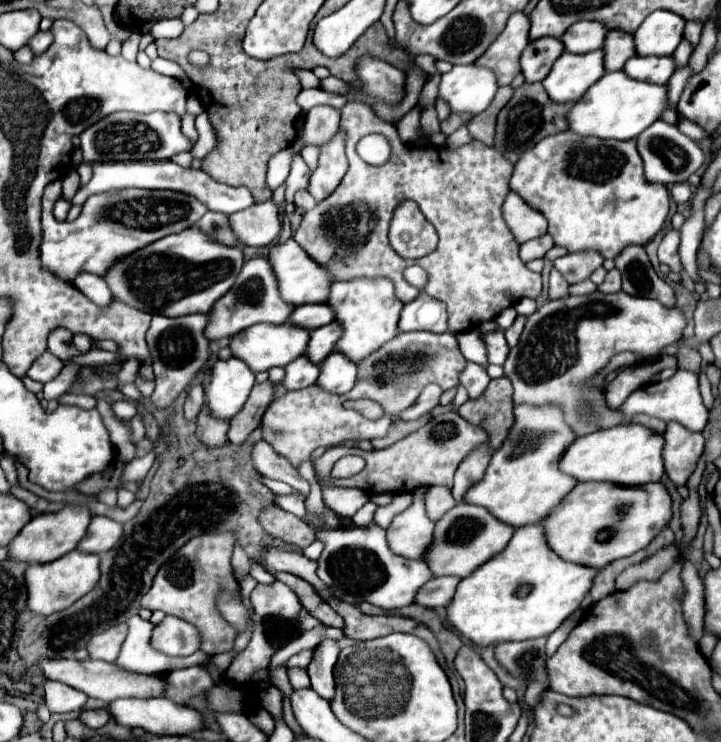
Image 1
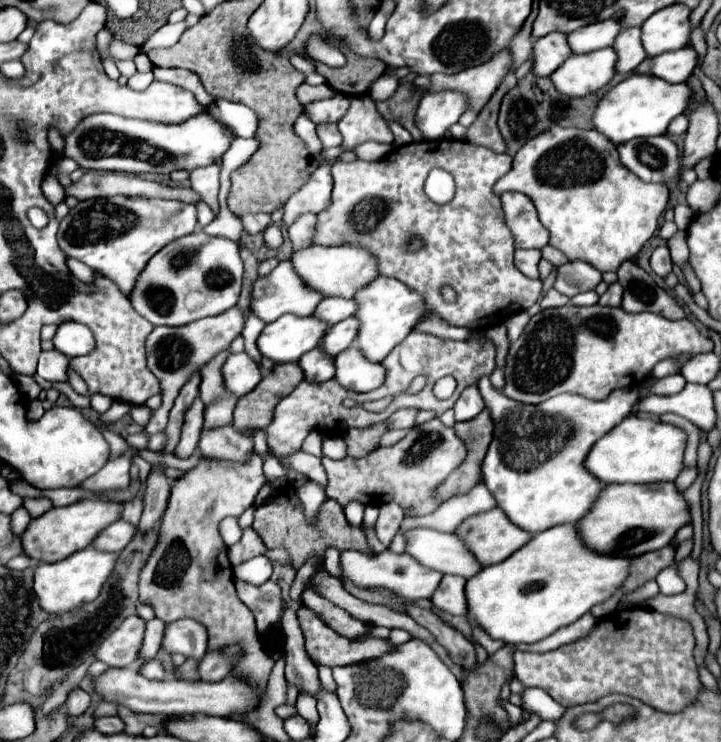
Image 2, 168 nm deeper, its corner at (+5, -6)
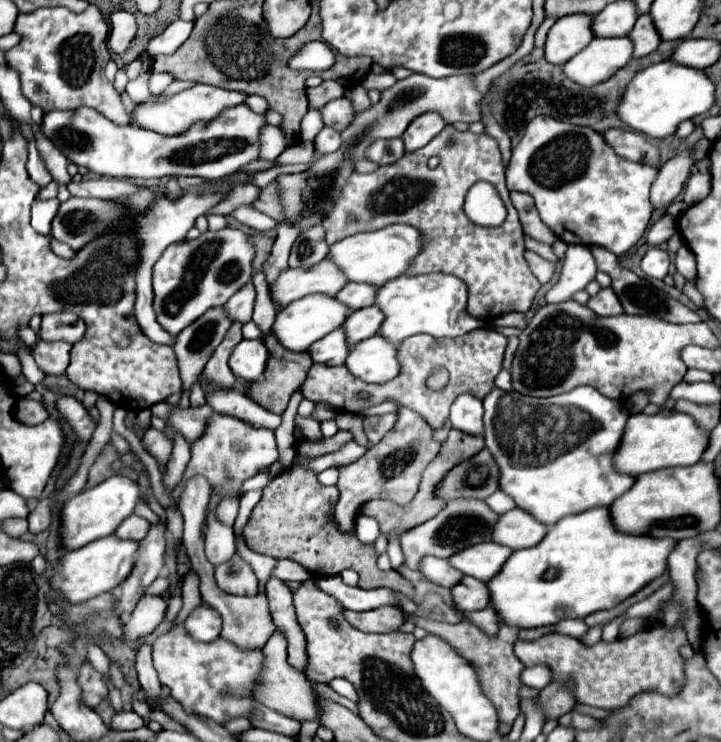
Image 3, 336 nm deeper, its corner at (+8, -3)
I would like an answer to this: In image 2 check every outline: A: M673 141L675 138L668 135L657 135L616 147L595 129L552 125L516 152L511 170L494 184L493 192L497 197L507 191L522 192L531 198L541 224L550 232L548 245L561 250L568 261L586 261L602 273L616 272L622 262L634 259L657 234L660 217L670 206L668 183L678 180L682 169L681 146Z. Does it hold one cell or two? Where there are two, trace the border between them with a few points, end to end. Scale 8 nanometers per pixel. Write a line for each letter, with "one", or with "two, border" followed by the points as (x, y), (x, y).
A: two, border (617, 147), (620, 161), (637, 176), (645, 182), (667, 185)

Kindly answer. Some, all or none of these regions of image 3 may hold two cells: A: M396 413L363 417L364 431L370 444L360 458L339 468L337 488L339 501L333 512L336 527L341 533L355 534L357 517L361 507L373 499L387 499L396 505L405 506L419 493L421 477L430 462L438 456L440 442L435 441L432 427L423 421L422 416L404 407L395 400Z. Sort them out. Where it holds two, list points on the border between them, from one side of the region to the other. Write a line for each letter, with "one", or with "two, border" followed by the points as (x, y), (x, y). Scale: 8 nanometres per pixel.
A: two, border (397, 414), (393, 426), (376, 443), (370, 445)

